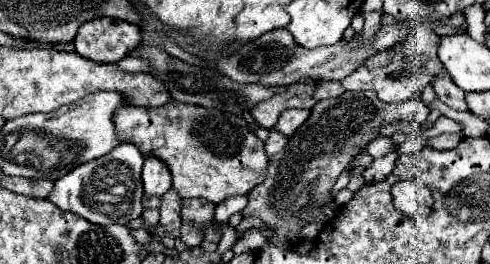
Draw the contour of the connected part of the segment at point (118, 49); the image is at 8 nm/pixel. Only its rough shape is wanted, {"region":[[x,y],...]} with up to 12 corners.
{"region":[[96,18],[74,48],[94,62],[118,62],[140,42],[130,22]]}

